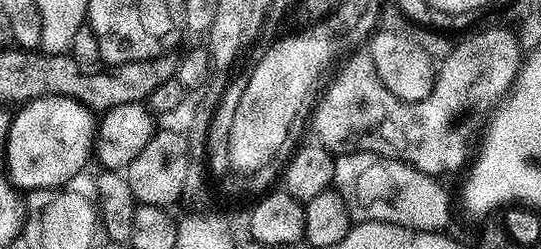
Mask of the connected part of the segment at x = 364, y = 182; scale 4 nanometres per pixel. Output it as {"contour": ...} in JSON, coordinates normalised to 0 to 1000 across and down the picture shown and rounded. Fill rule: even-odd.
{"contour":[[[641,606],[627,618],[617,647],[616,763],[625,767],[628,791],[636,791],[649,884],[665,896],[702,888],[771,928],[823,932],[824,892],[832,880],[832,831],[824,819],[824,767],[810,735],[815,731],[804,707],[784,695],[774,671],[686,606]]]}

